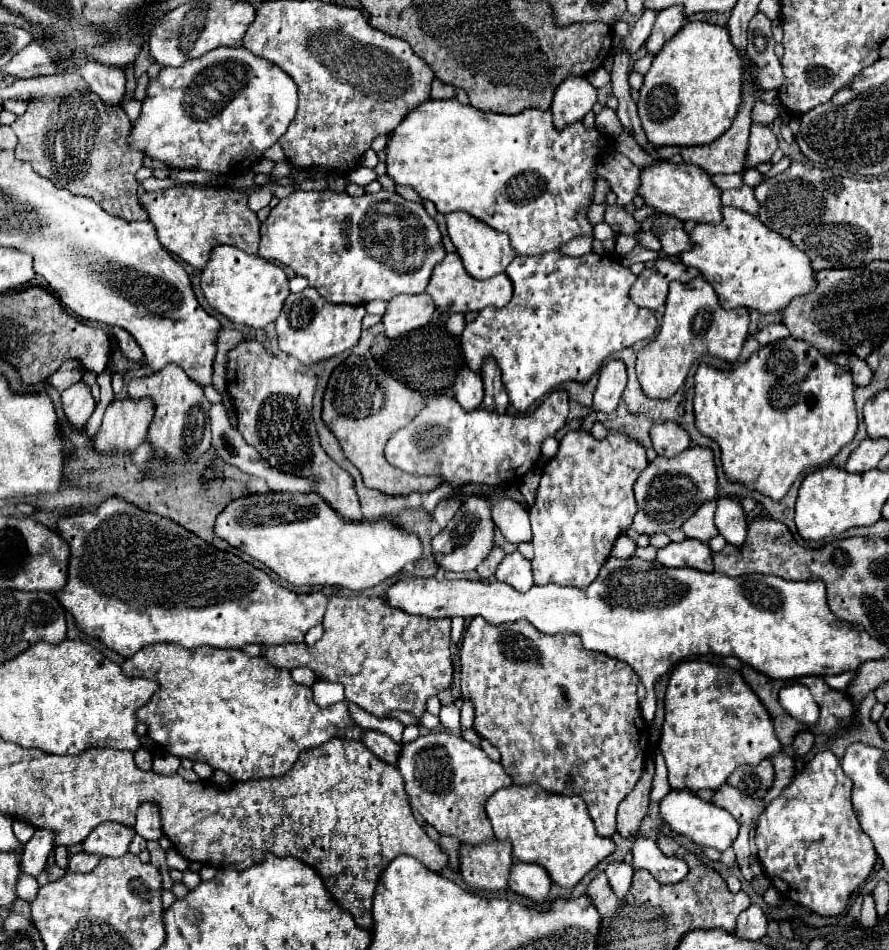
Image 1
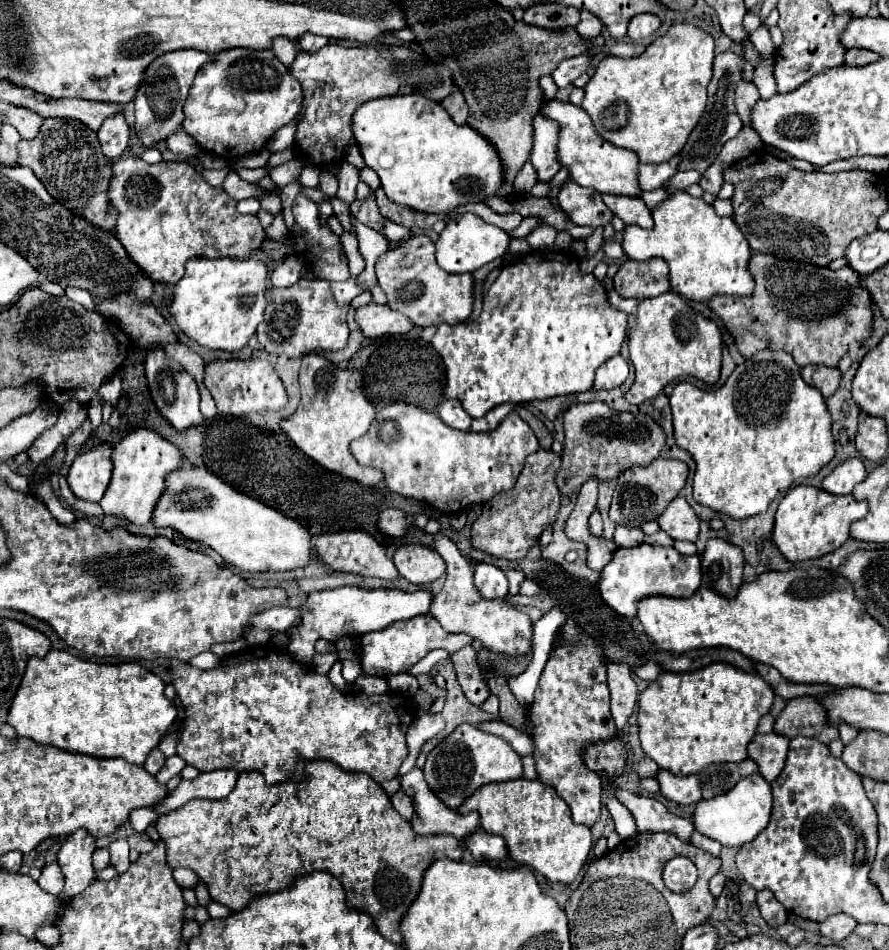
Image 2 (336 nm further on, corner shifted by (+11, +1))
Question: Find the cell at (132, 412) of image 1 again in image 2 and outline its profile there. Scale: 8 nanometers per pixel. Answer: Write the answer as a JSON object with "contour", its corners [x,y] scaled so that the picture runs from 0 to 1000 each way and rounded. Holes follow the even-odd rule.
{"contour":[[[111,466],[105,473],[98,473],[96,477],[89,477],[78,494],[75,508],[84,523],[107,527],[116,523],[125,498],[127,498],[127,468]]]}

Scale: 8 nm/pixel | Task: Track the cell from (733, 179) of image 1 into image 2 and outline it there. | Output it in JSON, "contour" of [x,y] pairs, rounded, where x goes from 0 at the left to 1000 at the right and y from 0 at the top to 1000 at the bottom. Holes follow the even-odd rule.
{"contour":[[[764,163],[744,174],[719,174],[719,195],[726,201],[735,201],[753,191],[764,180]]]}

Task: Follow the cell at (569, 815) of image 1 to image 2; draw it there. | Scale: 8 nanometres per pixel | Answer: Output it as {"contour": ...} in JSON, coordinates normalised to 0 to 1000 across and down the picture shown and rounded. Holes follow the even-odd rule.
{"contour":[[[604,820],[543,826],[516,849],[516,854],[537,854],[541,858],[541,871],[568,883],[575,904],[606,917],[622,929],[645,929],[667,892],[665,873],[645,866],[640,849],[627,839],[624,831],[609,826]]]}

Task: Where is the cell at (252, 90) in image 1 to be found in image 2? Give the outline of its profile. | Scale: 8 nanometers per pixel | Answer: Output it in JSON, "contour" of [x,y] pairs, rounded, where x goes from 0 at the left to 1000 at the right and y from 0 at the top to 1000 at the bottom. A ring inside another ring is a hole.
{"contour":[[[253,52],[222,75],[208,106],[206,136],[228,159],[262,167],[294,159],[309,138],[334,123],[339,106],[339,89],[303,52]]]}

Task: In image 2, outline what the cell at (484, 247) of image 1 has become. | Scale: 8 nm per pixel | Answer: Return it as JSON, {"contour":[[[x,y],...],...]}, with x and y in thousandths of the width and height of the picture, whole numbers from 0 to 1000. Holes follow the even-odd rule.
{"contour":[[[523,224],[514,233],[503,235],[498,245],[492,252],[492,277],[496,283],[505,287],[532,287],[534,283],[570,271],[570,262],[575,256],[575,247],[568,245],[566,241],[546,235],[539,226]]]}

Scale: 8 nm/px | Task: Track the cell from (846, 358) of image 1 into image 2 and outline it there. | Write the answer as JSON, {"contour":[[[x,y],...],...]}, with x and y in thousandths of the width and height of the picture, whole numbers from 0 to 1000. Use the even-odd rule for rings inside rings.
{"contour":[[[908,384],[901,388],[901,397],[906,399],[906,403],[919,407],[926,418],[935,418],[946,403],[946,391],[942,386],[928,384]]]}

